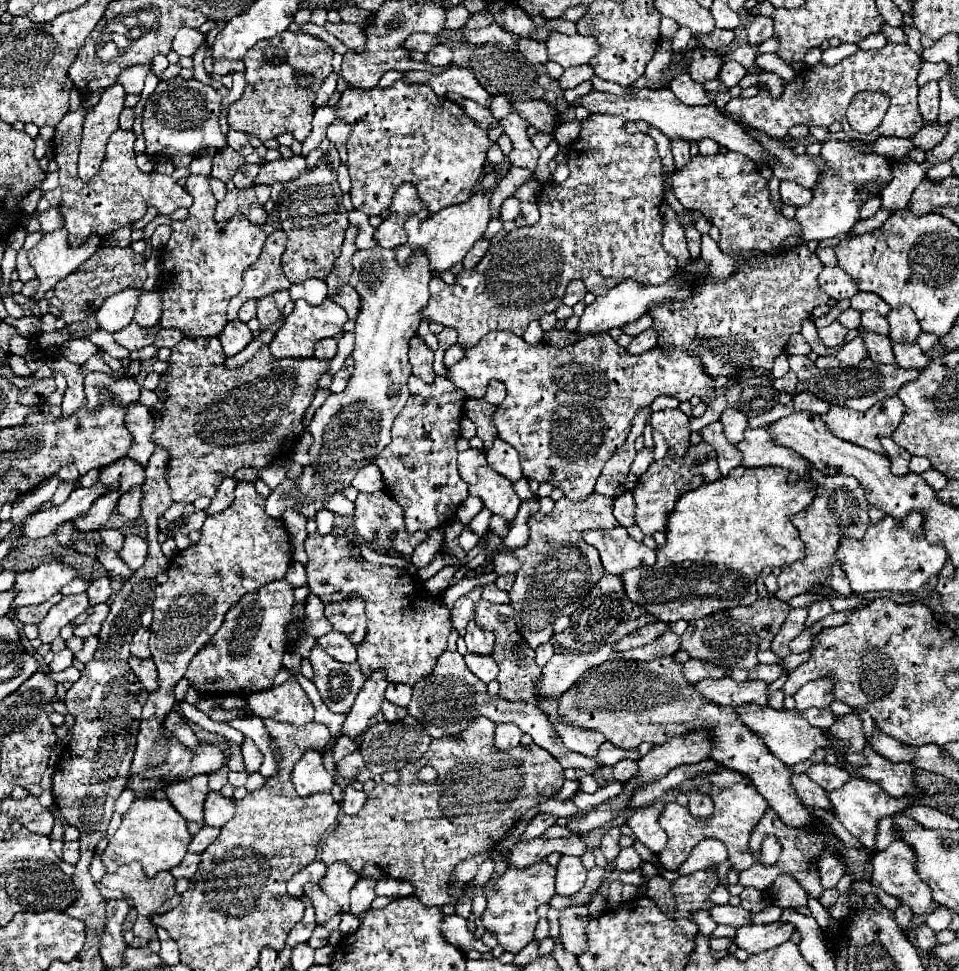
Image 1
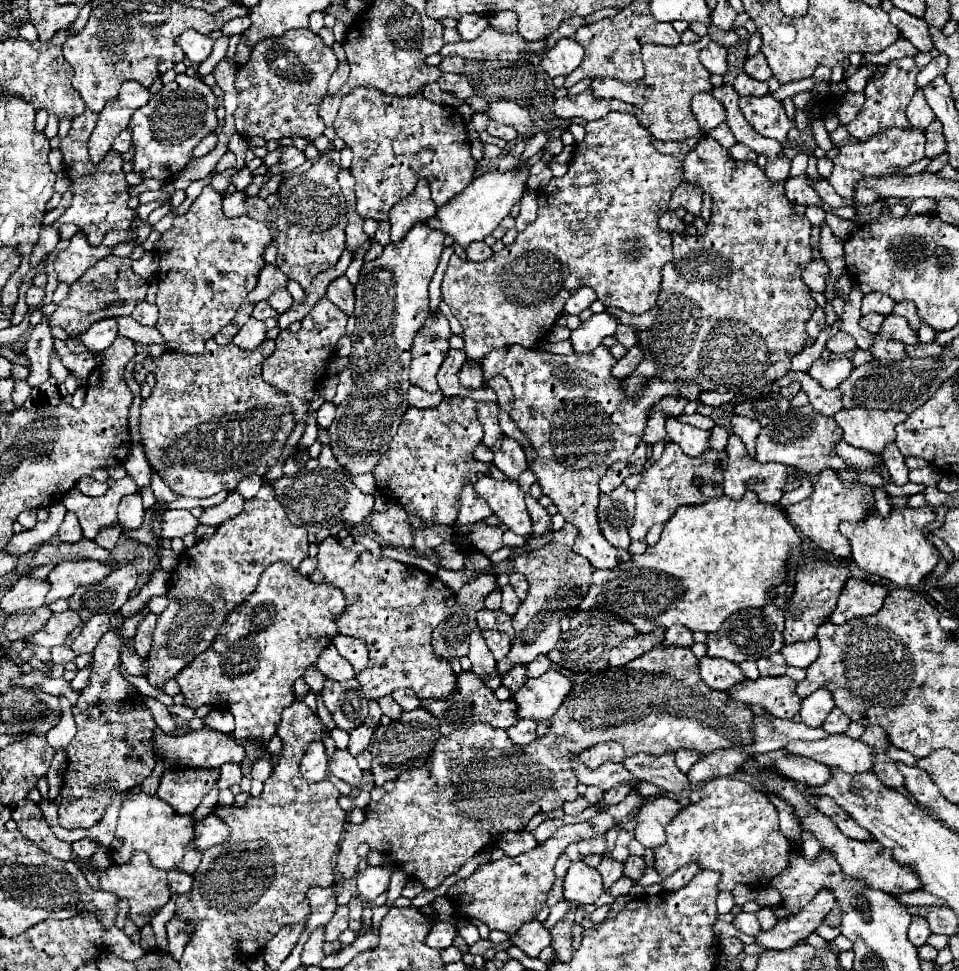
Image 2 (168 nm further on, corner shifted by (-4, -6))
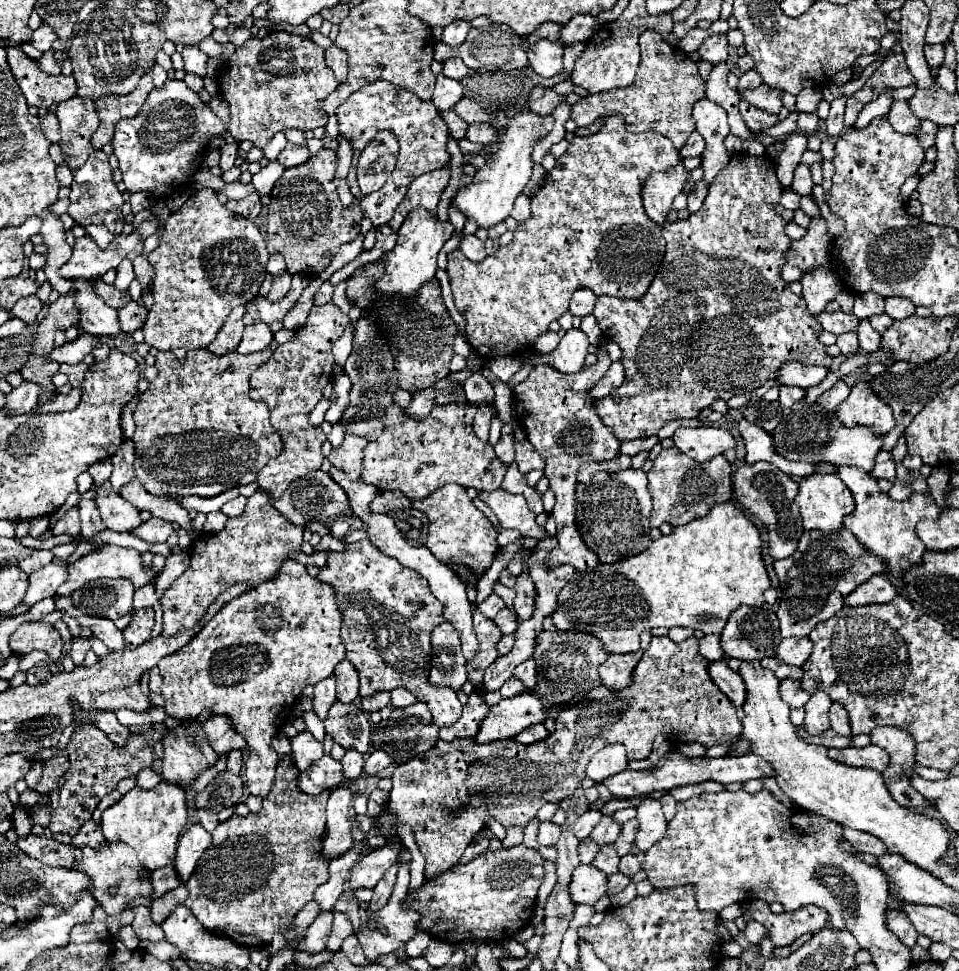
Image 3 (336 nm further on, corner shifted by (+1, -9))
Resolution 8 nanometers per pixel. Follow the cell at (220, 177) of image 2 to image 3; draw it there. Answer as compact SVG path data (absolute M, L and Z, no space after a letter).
M223 143L223 145L219 147L219 153L221 153L219 169L221 169L221 173L225 173L225 171L229 171L229 169L233 167L233 163L235 163L235 159L237 159L237 151L239 151L239 147L237 147L235 143L233 143L233 145Z

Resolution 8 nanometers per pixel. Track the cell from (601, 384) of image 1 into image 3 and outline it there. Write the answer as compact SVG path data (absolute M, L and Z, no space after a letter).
M603 345L598 347L596 355L595 365L589 365L575 375L561 375L561 371L555 371L555 367L537 365L525 381L513 387L517 421L525 427L529 443L545 459L545 477L549 479L549 489L555 493L555 507L551 515L557 523L559 545L555 551L551 551L549 565L557 567L565 563L573 565L577 571L595 569L599 565L599 557L585 547L579 527L575 527L575 487L579 485L579 467L589 461L615 459L621 447L615 433L599 419L593 405L595 399L591 399L591 387L609 369L609 355Z

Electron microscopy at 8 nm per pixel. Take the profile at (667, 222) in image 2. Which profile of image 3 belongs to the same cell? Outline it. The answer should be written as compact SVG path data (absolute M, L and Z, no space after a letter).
M679 163L671 171L653 173L643 185L643 207L647 215L657 223L663 225L667 221L669 211L673 209L673 199L681 193L683 185L687 183L689 173Z

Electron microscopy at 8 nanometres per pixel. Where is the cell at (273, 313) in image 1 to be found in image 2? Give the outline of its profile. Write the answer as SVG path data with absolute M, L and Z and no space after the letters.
M276 290L270 298L268 298L268 304L274 308L274 310L278 310L280 314L282 312L286 312L290 306L292 306L292 296L288 294L288 290Z

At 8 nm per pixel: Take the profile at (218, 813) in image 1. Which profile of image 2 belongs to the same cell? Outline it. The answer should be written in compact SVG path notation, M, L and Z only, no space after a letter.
M210 812L208 816L196 820L194 822L194 832L196 832L196 836L194 836L192 844L200 852L204 852L210 846L220 844L220 842L224 842L228 838L228 826L214 812Z

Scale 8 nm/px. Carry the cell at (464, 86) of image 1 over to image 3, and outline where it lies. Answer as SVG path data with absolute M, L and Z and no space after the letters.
M437 75L433 103L439 111L453 111L455 103L459 103L461 97L463 97L463 87L459 81L449 79L445 75Z

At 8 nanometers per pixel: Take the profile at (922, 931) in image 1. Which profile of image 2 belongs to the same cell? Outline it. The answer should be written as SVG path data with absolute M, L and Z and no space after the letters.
M912 916L912 922L910 922L910 928L908 928L908 938L914 946L922 946L926 944L930 936L930 928L926 924L926 918L922 916Z

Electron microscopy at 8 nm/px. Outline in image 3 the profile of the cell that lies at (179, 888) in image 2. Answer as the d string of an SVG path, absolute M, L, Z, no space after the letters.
M179 885L177 889L171 889L171 891L167 891L163 897L159 897L159 899L155 899L153 903L151 903L151 917L153 917L153 921L159 925L159 923L163 923L169 915L171 915L171 911L179 905L179 903L183 903L185 899L187 899L187 887L185 885Z

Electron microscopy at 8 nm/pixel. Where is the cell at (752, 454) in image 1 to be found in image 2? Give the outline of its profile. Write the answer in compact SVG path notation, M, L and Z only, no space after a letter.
M806 404L800 408L790 408L786 416L762 428L756 440L756 460L798 466L804 468L808 476L820 474L824 468L844 470L850 466L850 462L844 462L840 456L836 456L838 442L842 442L842 432L834 418L824 416L822 412L816 412L810 404Z

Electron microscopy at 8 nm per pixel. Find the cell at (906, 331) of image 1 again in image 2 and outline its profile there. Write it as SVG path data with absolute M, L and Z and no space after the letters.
M904 300L904 302L896 302L894 310L892 310L894 316L904 316L912 328L920 328L920 316L918 316L918 310L916 310L916 304Z

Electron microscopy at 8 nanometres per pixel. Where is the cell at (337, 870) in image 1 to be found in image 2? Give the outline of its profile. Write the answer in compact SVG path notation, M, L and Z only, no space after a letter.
M352 898L348 908L350 908L350 930L360 932L364 928L364 924L362 924L362 910L364 910L362 908L362 900L360 898Z

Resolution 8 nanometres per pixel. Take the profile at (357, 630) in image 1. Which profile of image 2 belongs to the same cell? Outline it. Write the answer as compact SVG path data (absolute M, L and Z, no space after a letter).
M340 634L340 636L336 636L334 646L340 652L340 656L344 656L354 666L356 674L360 674L368 666L368 650L366 650L366 644L362 640L348 638L348 636Z

